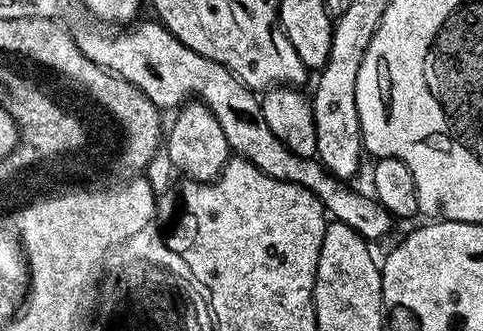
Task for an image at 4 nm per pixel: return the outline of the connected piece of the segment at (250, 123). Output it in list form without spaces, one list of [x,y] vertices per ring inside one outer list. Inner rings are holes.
[[[142,22],[119,30],[122,31],[119,35],[109,35],[106,32],[109,30],[94,26],[86,27],[83,31],[75,30],[73,37],[80,53],[84,53],[88,61],[136,85],[136,89],[144,92],[159,109],[181,108],[188,97],[200,101],[214,114],[216,121],[220,121],[220,129],[224,129],[224,137],[228,137],[230,150],[237,158],[246,159],[256,165],[260,173],[268,173],[268,177],[276,181],[308,189],[322,202],[322,208],[331,220],[348,225],[348,229],[356,229],[362,239],[382,239],[396,226],[394,216],[384,209],[384,205],[380,205],[373,194],[353,191],[347,180],[337,179],[318,158],[300,157],[292,153],[292,149],[288,149],[288,145],[284,145],[276,133],[272,133],[268,121],[264,121],[261,98],[245,87],[228,68],[188,49],[188,45],[180,42],[161,22]]]

